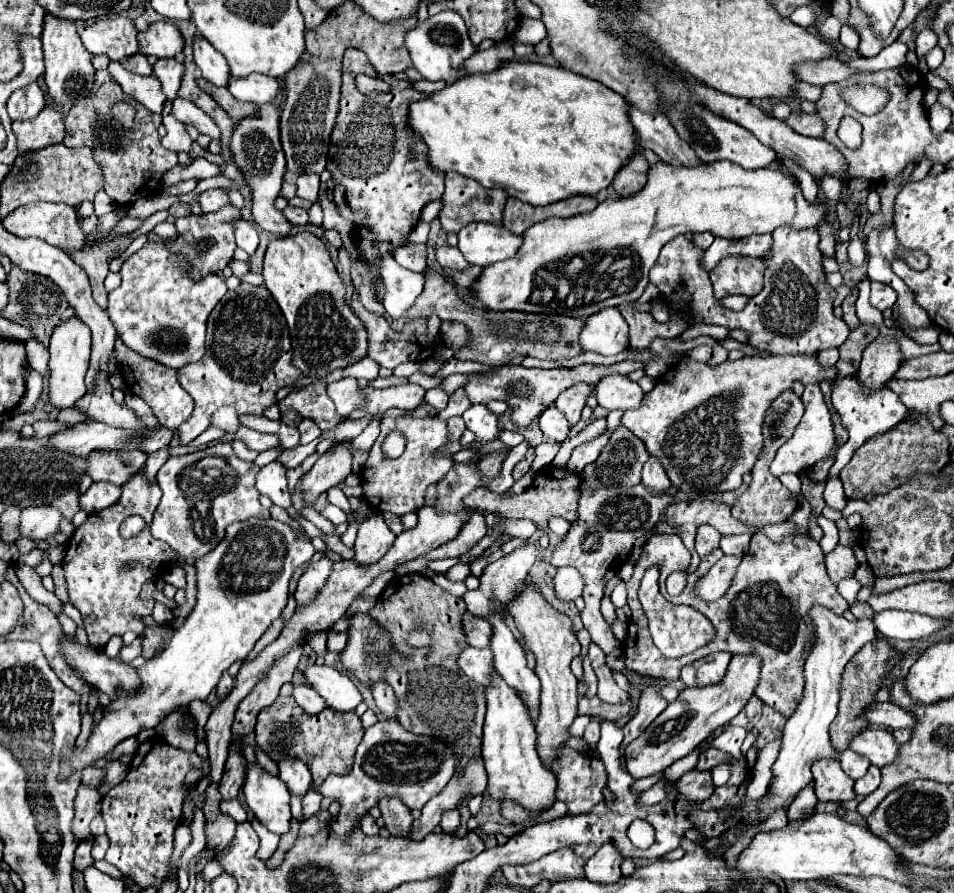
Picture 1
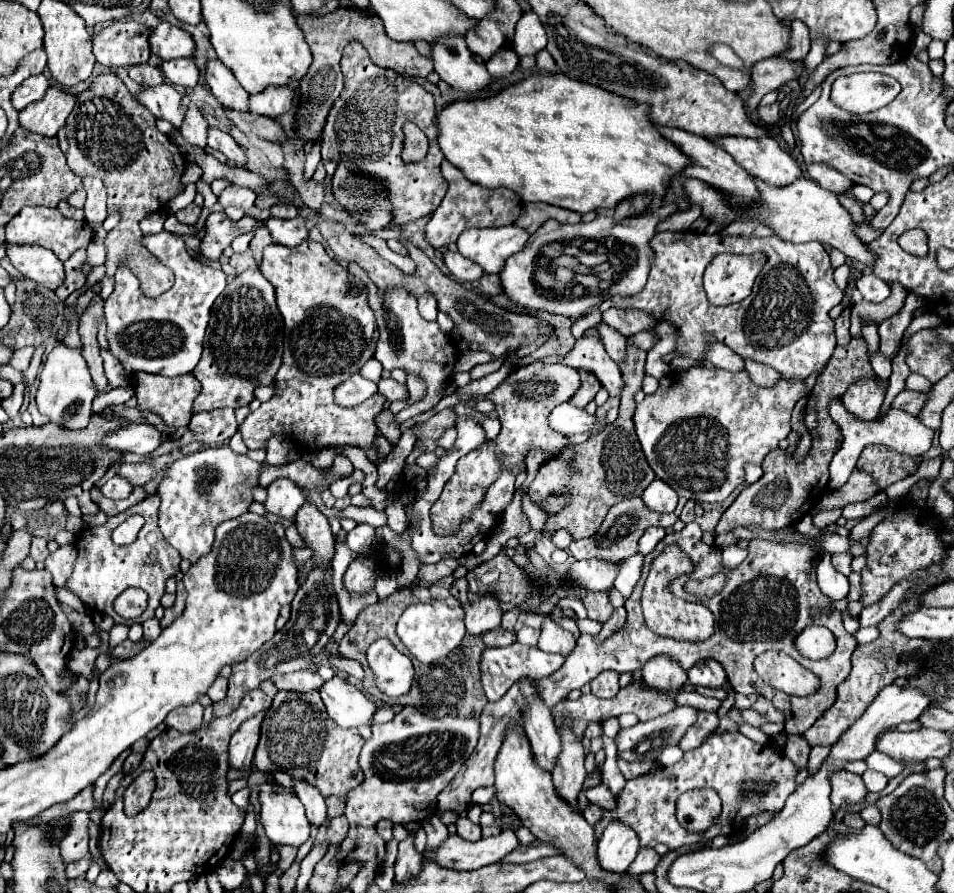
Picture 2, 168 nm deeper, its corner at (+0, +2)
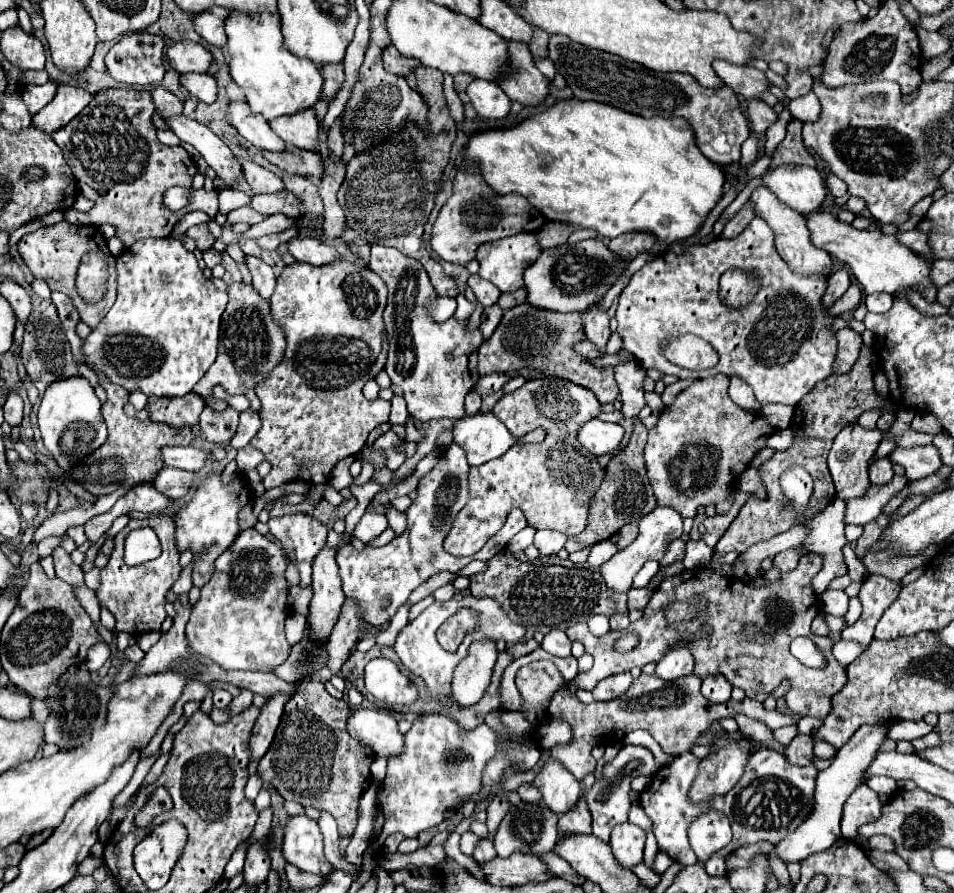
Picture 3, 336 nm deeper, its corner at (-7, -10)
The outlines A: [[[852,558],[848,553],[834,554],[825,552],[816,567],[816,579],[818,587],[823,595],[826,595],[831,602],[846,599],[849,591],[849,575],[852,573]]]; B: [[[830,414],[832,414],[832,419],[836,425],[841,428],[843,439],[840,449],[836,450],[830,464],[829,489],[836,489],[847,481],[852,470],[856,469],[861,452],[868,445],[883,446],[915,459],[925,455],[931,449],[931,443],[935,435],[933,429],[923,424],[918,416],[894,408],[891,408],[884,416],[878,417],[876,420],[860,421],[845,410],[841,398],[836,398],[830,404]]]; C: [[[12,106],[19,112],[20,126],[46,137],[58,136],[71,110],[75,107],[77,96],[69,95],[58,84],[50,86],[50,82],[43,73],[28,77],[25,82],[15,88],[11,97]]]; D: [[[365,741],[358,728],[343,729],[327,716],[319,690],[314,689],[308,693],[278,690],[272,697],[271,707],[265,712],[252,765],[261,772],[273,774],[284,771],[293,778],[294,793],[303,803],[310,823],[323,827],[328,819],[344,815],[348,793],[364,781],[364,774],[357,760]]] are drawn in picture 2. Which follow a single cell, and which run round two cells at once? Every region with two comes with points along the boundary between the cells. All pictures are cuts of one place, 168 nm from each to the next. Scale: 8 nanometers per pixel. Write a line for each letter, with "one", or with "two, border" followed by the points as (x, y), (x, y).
A: two, border (831, 555), (829, 557), (830, 563), (848, 577)
B: one
C: two, border (50, 86), (43, 96), (37, 101), (31, 102), (19, 112)
D: two, border (295, 781), (298, 779), (303, 780), (318, 790), (325, 801), (328, 818)

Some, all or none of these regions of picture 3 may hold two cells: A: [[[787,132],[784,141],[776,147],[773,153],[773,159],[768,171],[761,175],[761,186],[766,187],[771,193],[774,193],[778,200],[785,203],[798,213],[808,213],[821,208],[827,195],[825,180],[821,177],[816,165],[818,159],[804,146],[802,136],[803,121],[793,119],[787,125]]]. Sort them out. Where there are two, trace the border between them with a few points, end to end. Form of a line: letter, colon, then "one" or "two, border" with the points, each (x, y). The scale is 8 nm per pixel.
A: two, border (814, 167), (803, 164), (781, 164), (770, 168)

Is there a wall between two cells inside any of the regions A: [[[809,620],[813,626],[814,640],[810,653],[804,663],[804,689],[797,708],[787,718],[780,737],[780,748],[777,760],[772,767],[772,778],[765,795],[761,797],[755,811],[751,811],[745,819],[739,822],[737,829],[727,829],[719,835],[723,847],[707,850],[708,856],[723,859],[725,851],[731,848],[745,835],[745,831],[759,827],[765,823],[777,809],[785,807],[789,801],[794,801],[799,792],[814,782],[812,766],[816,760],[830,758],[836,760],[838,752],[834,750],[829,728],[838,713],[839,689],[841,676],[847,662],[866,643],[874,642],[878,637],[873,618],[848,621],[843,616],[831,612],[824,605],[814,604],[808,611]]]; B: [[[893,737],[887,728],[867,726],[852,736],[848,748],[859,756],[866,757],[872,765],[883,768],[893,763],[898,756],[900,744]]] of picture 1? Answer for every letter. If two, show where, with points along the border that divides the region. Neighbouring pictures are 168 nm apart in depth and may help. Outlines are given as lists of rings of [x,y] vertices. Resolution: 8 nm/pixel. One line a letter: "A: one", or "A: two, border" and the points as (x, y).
A: one
B: one

